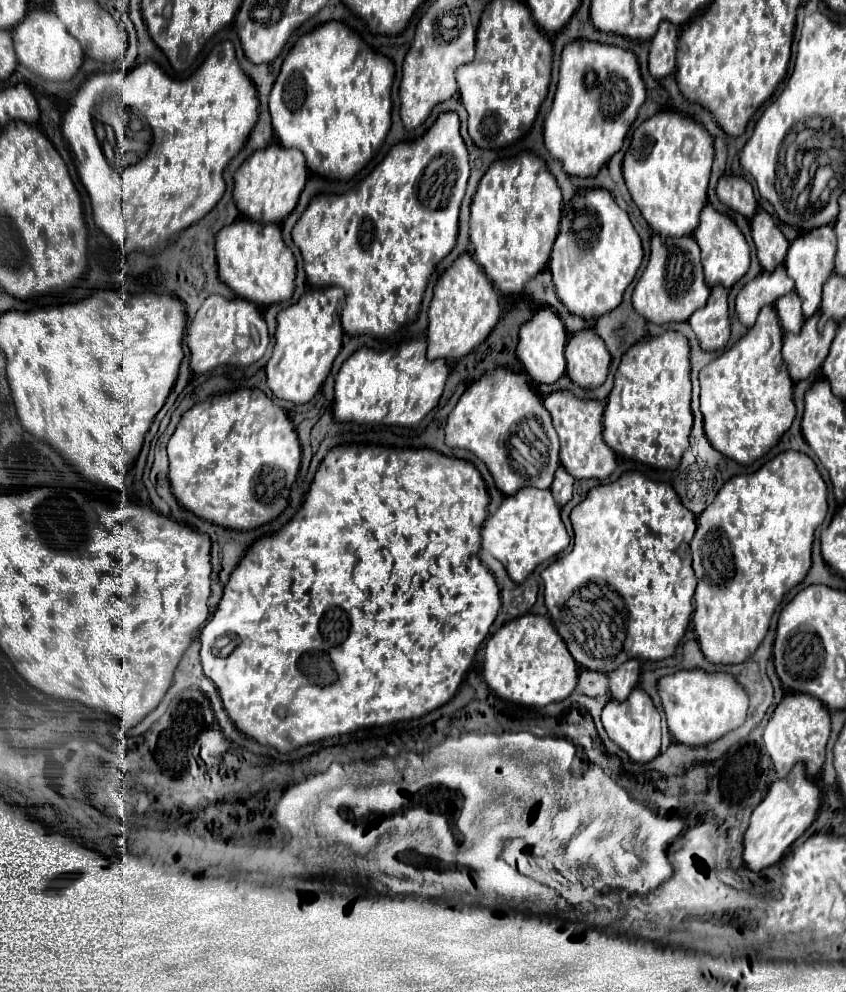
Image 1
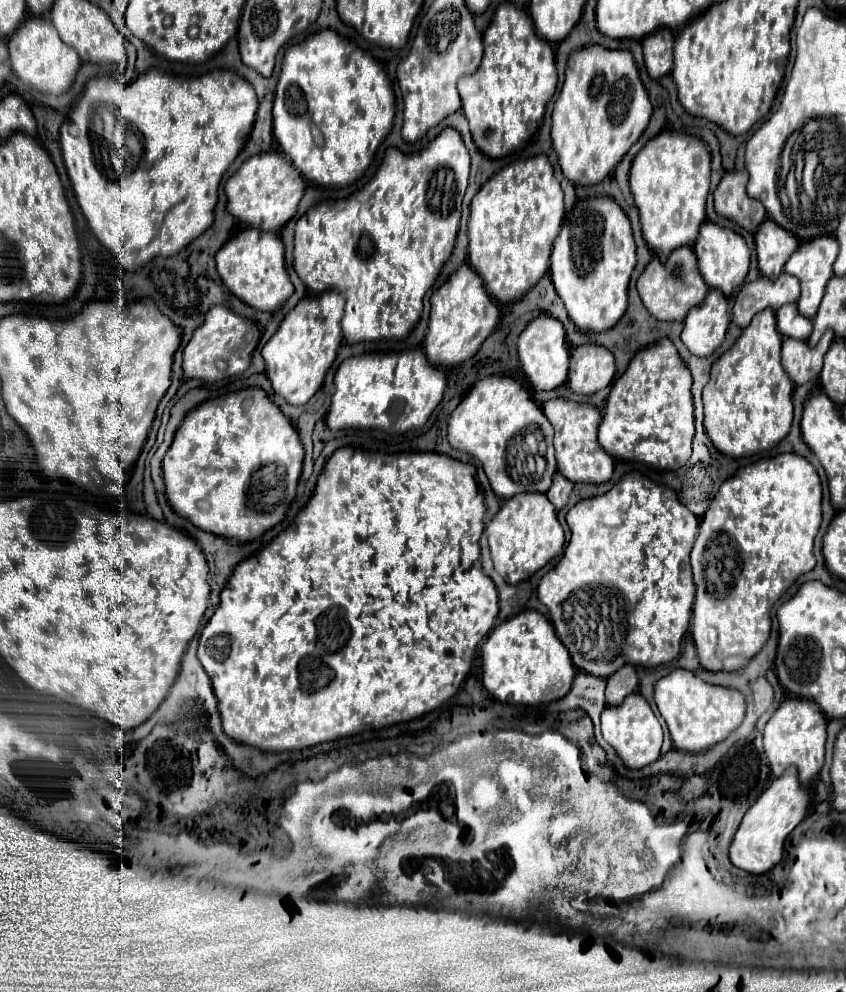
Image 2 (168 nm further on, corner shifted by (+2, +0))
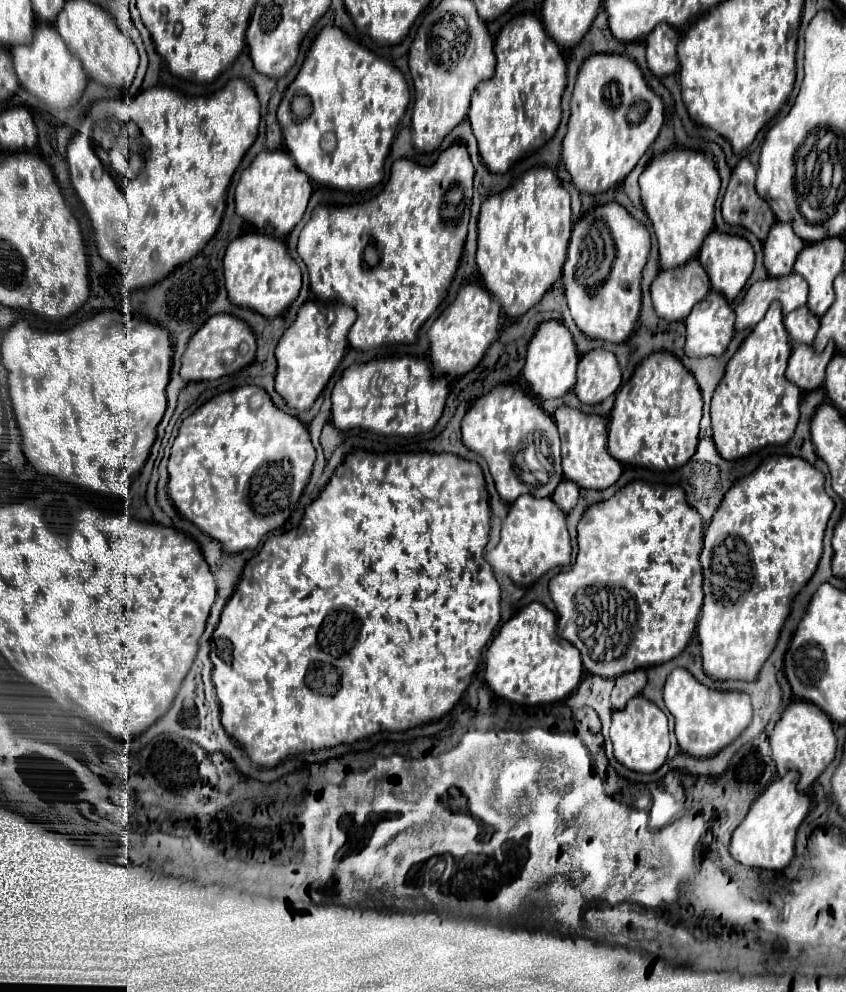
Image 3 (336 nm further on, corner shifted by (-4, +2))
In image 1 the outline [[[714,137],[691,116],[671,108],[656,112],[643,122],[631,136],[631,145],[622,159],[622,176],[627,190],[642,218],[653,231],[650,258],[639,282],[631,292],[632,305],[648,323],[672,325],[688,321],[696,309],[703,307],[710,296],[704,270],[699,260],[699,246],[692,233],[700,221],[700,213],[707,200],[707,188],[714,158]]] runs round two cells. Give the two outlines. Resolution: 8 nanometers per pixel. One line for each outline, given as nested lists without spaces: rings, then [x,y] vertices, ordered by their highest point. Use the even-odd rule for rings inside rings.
[[[671,108],[656,112],[643,122],[631,136],[631,145],[622,159],[622,176],[627,190],[642,218],[653,233],[661,237],[687,236],[695,233],[700,213],[707,200],[707,188],[714,158],[714,137],[691,116]]]
[[[653,233],[650,239],[649,262],[631,292],[633,308],[651,326],[688,321],[696,309],[706,304],[711,290],[699,260],[697,241],[692,235],[661,237],[658,233]]]

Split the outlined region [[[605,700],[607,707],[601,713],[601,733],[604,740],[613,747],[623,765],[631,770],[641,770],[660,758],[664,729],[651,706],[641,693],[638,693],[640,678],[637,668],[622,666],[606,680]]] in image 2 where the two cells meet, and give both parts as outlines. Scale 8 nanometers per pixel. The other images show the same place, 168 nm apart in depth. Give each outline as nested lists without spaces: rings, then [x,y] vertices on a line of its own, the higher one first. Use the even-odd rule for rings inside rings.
[[[631,665],[622,666],[606,680],[605,700],[608,706],[620,706],[626,696],[638,691],[640,678],[637,668]]]
[[[636,691],[629,694],[620,706],[607,705],[600,716],[602,736],[613,747],[625,767],[641,770],[660,758],[664,729],[641,693]]]

